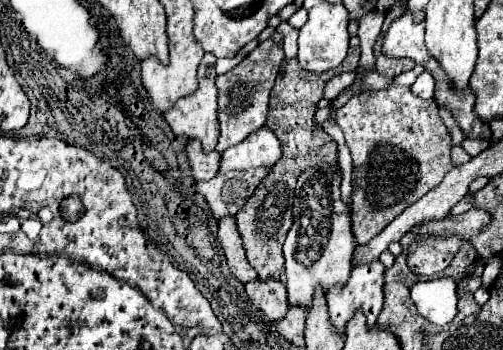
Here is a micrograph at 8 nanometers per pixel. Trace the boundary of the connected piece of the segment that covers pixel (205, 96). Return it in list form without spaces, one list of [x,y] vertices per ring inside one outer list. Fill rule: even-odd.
[[[205,53],[205,57],[201,59],[201,65],[197,69],[197,79],[199,79],[199,87],[195,93],[179,99],[163,117],[165,121],[171,125],[175,135],[187,135],[189,139],[199,139],[203,143],[205,151],[213,151],[217,145],[217,137],[219,137],[219,121],[217,121],[217,87],[215,87],[215,55]]]

